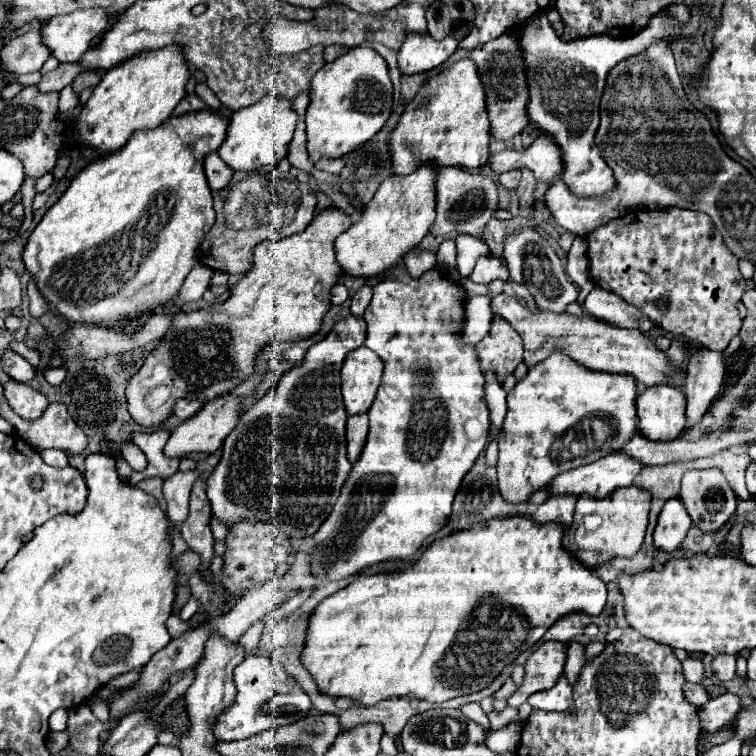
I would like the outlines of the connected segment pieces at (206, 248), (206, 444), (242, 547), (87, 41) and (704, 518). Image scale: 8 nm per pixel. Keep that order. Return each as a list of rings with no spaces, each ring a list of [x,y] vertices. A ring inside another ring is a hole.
[[[234,172],[230,184],[226,188],[222,188],[222,192],[214,192],[214,210],[216,210],[216,224],[212,226],[212,232],[206,234],[204,242],[200,244],[200,262],[206,264],[212,270],[220,270],[226,274],[246,274],[252,268],[252,250],[256,244],[260,244],[262,240],[268,238],[268,226],[262,228],[252,228],[248,232],[234,232],[230,228],[226,228],[224,222],[224,214],[222,214],[222,206],[224,206],[224,198],[226,192],[232,184],[236,184],[238,180],[242,180],[246,174],[244,172]]]
[[[224,394],[224,396],[218,396],[210,402],[206,402],[200,412],[196,412],[192,418],[184,420],[170,436],[170,440],[166,442],[166,456],[176,456],[176,458],[182,458],[190,452],[206,452],[206,454],[212,454],[216,452],[224,438],[234,430],[234,426],[238,424],[240,420],[240,408],[244,404],[244,398],[242,396],[236,396],[236,394]]]
[[[234,524],[226,538],[226,576],[216,582],[228,588],[232,594],[242,594],[250,584],[262,584],[274,578],[278,566],[282,566],[284,562],[294,562],[294,548],[290,544],[290,538],[284,536],[278,528],[274,528],[272,524]]]
[[[92,8],[50,18],[42,36],[60,62],[78,62],[104,36],[106,28],[108,14],[102,8]]]
[[[708,468],[708,470],[688,470],[682,478],[682,490],[680,490],[680,500],[684,502],[694,526],[706,532],[716,532],[722,528],[730,516],[736,512],[738,498],[730,484],[726,482],[724,474],[720,468]]]

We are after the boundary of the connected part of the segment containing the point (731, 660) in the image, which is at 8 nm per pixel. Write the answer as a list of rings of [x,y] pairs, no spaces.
[[[718,654],[712,662],[712,670],[720,682],[732,680],[736,676],[736,658],[732,654]]]

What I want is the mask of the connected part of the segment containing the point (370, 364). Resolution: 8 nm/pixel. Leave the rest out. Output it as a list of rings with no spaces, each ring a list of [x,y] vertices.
[[[364,346],[350,352],[342,366],[342,398],[348,416],[364,414],[374,402],[384,364]]]

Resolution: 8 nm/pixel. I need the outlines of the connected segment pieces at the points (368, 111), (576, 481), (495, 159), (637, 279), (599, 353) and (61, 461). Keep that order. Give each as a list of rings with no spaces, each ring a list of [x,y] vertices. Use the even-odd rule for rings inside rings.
[[[368,46],[350,48],[344,56],[328,62],[312,78],[310,104],[306,110],[306,146],[309,160],[340,158],[368,142],[388,120],[392,84],[382,56]]]
[[[616,452],[614,456],[604,456],[594,464],[562,472],[558,480],[550,482],[548,490],[552,494],[574,492],[580,496],[580,492],[590,492],[590,496],[606,496],[614,488],[630,486],[642,468],[644,464],[638,462],[636,458]]]
[[[540,134],[536,142],[524,148],[522,152],[504,150],[504,152],[492,154],[490,166],[496,174],[502,174],[510,168],[530,168],[536,180],[546,182],[548,186],[552,186],[564,172],[562,148],[548,134]]]
[[[664,208],[664,210],[632,210],[622,218],[610,220],[608,224],[596,228],[594,232],[590,232],[586,236],[586,244],[588,244],[588,258],[590,258],[590,274],[594,284],[598,284],[600,288],[606,288],[608,292],[614,292],[618,296],[622,296],[628,304],[634,304],[638,310],[642,310],[652,322],[656,322],[658,326],[662,326],[666,332],[674,334],[674,336],[686,336],[690,340],[694,340],[696,344],[704,346],[704,348],[712,348],[712,350],[724,350],[728,346],[728,342],[740,332],[742,320],[736,312],[736,304],[740,302],[748,282],[742,278],[740,270],[738,270],[738,256],[734,256],[728,246],[724,244],[720,232],[716,230],[714,222],[710,220],[710,216],[702,214],[702,212],[692,212],[692,210],[684,210],[684,208]]]
[[[498,294],[492,300],[492,310],[508,320],[512,328],[522,336],[524,340],[524,362],[526,366],[534,366],[536,362],[544,360],[548,352],[554,348],[566,348],[570,356],[580,360],[586,368],[604,370],[604,372],[626,372],[632,374],[640,384],[654,386],[654,384],[670,384],[676,388],[686,386],[686,370],[676,368],[664,350],[656,346],[652,338],[648,338],[644,332],[638,330],[626,330],[612,324],[606,324],[604,320],[592,318],[592,316],[572,316],[568,312],[556,314],[548,310],[528,310],[524,304],[516,302],[514,296]]]
[[[44,450],[40,452],[40,456],[48,466],[54,466],[54,468],[64,468],[68,464],[68,454],[60,450]]]

